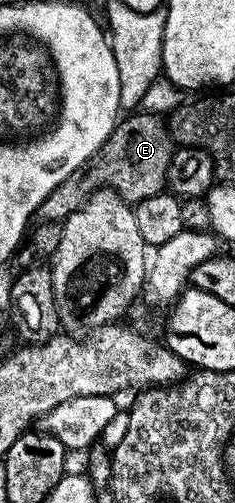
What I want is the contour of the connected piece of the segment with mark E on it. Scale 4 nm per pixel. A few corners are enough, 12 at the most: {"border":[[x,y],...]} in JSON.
{"border":[[132,113],[39,204],[64,223],[97,189],[130,204],[166,187],[160,115]]}

